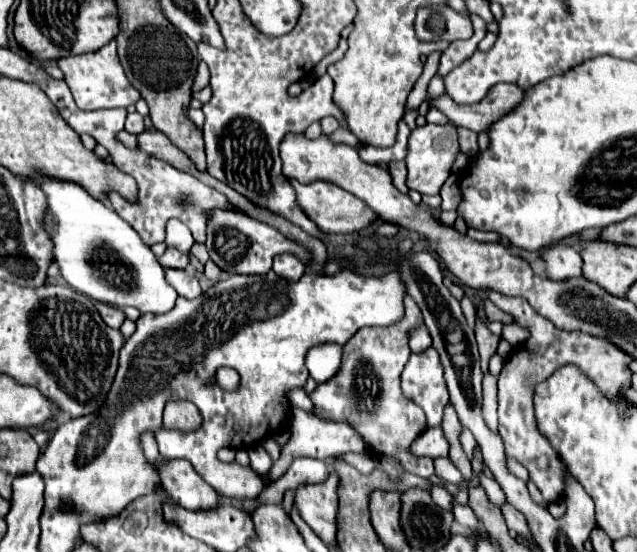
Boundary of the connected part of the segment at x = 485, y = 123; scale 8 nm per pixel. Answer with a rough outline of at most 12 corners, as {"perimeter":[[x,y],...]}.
{"perimeter":[[500,83],[476,105],[448,95],[432,99],[454,125],[488,129],[524,99],[518,85]]}

